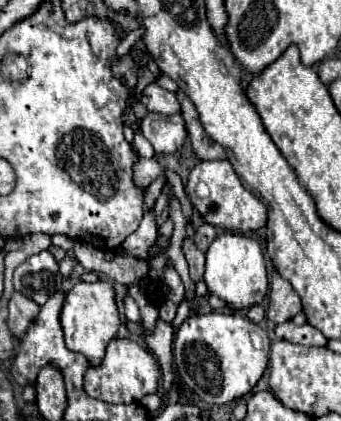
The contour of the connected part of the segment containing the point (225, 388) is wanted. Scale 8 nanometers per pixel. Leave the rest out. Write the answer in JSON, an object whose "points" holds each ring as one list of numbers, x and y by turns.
{"points":[[212,311,208,315,198,313,194,317,188,317,174,337,174,363,178,375,186,383,186,387,196,395,196,399,200,399,204,405,230,403,250,393,266,371,268,353,270,353,268,333,240,313,220,313,220,311]]}

